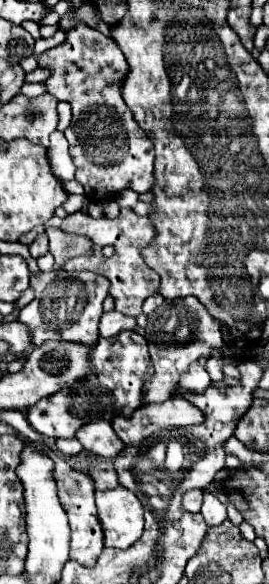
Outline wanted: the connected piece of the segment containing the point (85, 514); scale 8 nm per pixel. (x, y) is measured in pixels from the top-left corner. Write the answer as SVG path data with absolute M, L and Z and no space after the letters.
M33 442L39 450L47 452L53 462L55 462L55 480L57 480L57 490L59 490L59 502L65 508L67 516L69 516L69 526L71 526L71 558L77 560L83 566L95 566L97 556L103 552L105 546L105 536L103 536L103 528L99 524L99 516L97 516L97 506L95 506L95 484L89 476L75 472L63 458L55 456L47 446Z

